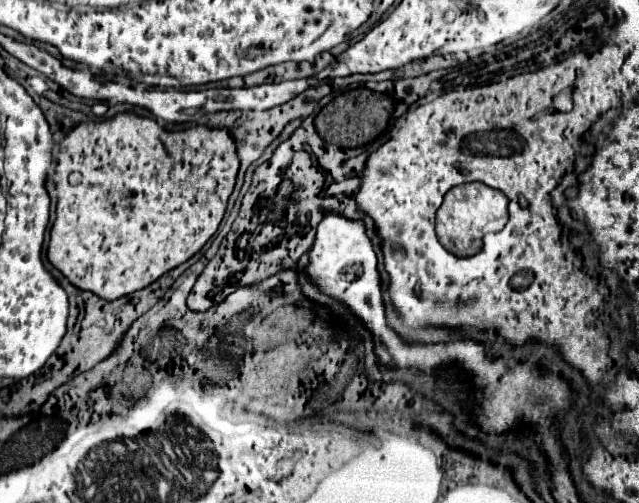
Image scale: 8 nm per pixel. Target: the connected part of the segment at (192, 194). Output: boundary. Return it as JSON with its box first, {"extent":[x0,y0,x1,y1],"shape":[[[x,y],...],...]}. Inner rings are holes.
{"extent":[48,113,240,299],"shape":[[[118,113],[116,117],[102,121],[102,123],[80,123],[78,127],[74,127],[68,133],[62,149],[68,151],[68,159],[66,159],[66,165],[58,165],[58,169],[56,169],[58,171],[58,177],[56,177],[58,205],[56,205],[56,221],[54,221],[54,227],[50,233],[48,259],[56,269],[60,269],[70,279],[72,285],[76,285],[78,289],[92,291],[92,293],[100,295],[102,299],[118,299],[122,295],[144,289],[146,285],[150,285],[152,281],[162,277],[166,271],[178,267],[180,263],[188,261],[194,253],[198,253],[206,245],[206,241],[216,233],[216,229],[224,217],[226,203],[228,203],[228,197],[234,189],[236,173],[240,167],[234,139],[224,129],[192,127],[192,129],[184,129],[184,131],[166,131],[154,119],[138,117],[134,113]],[[74,171],[82,173],[82,183],[76,187],[68,183],[68,177]]]}

